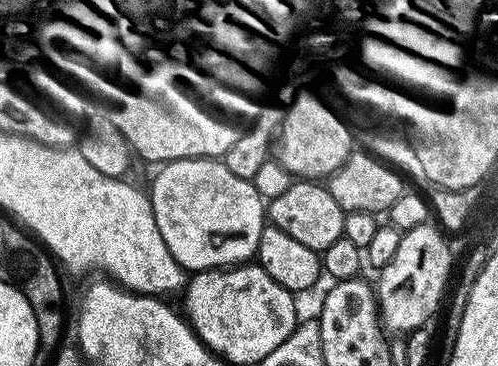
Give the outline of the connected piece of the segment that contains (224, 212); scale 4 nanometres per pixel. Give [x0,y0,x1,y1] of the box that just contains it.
[149,157,265,273]

